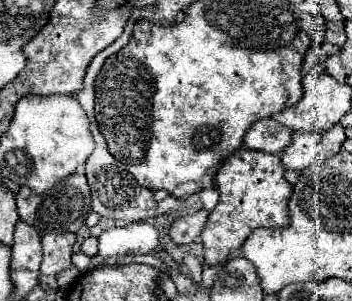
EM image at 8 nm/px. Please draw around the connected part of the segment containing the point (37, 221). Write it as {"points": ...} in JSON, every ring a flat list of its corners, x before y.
{"points":[[80,171,62,179,54,191,46,193,46,197,34,195,28,187,21,187,16,195,16,205,20,219,26,221,28,225,36,227,40,231,40,235,44,235,44,229,46,229,46,233,48,231,74,231,76,233,76,231,80,231,80,227,84,227,84,219,92,211,90,187,86,183,86,175]]}

